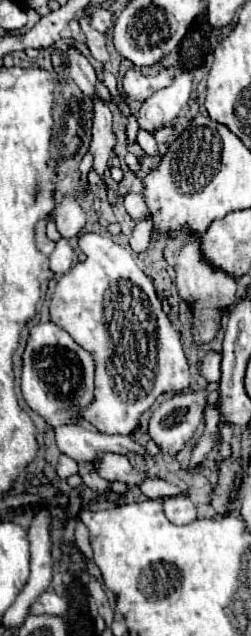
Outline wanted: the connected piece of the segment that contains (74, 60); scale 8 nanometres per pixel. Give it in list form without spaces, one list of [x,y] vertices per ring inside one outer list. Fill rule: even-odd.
[[[75,44],[67,48],[67,72],[85,96],[95,96],[95,82],[97,82],[95,70],[87,60],[87,56]]]

